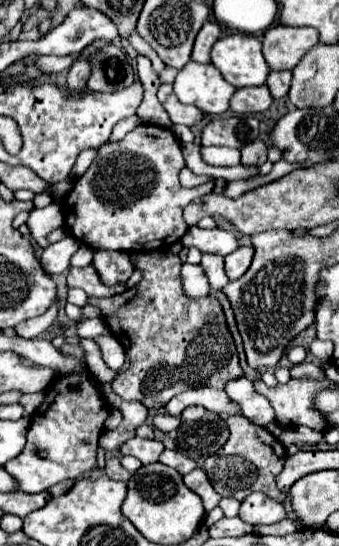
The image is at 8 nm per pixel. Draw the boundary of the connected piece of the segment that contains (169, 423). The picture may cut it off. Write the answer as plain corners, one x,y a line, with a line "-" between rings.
157,412
153,417
153,423
156,428
170,432
174,429
177,429
181,425
180,418
171,416
167,413

